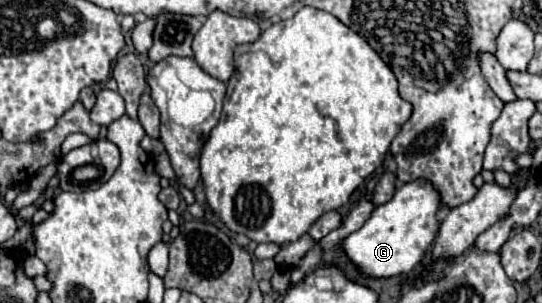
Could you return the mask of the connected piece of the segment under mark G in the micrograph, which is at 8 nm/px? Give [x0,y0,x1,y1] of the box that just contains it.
[343,178,441,278]

